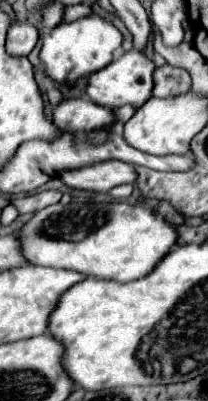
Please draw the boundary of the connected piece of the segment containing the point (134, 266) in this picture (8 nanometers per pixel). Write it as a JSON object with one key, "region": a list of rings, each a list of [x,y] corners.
{"region":[[[76,202],[76,210],[74,204],[52,204],[38,210],[16,236],[20,252],[30,266],[64,268],[86,278],[114,282],[130,282],[148,274],[176,242],[176,230],[160,214],[128,202]]]}

